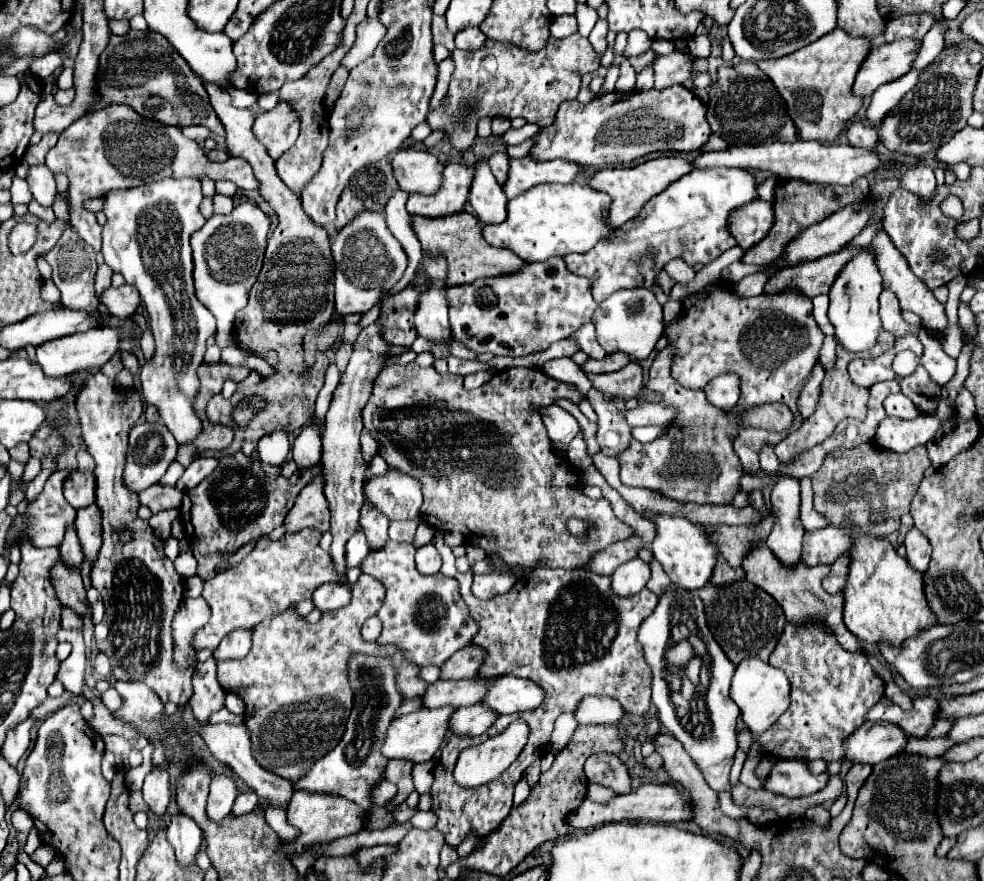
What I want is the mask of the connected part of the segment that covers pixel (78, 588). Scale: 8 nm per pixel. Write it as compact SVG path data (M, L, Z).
M59 558L59 562L51 568L51 582L61 604L73 608L79 616L85 616L91 612L79 568L67 566L63 558Z

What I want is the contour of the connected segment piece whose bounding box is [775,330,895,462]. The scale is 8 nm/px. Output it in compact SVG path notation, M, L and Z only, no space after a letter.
M881 330L879 332L879 338L877 338L877 344L863 352L863 354L851 354L847 352L839 342L837 342L837 358L835 358L835 366L833 370L825 372L825 378L821 382L821 394L819 394L819 400L817 400L817 408L815 408L815 414L811 418L807 418L799 430L795 430L793 434L789 434L785 440L781 440L777 446L775 446L775 454L779 456L781 462L793 458L793 454L797 454L797 450L805 450L809 446L815 446L819 442L823 442L825 438L829 438L829 434L833 434L837 422L841 422L843 418L859 418L863 420L865 414L867 414L867 398L869 398L869 392L865 388L859 388L851 382L849 378L849 372L847 372L847 364L857 358L857 356L865 356L865 358L875 358L875 356L881 356L885 350L889 350L893 346L893 334L887 332L887 330Z

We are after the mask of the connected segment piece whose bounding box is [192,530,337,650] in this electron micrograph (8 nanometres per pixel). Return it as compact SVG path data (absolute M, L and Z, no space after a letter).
M301 530L297 534L285 534L279 540L269 540L261 536L253 552L237 566L215 574L205 582L202 597L211 608L211 620L193 636L193 646L197 650L215 650L229 632L237 628L253 630L259 622L269 616L281 614L287 608L299 604L301 600L311 600L317 586L335 582L337 574L329 554L319 546L319 530Z

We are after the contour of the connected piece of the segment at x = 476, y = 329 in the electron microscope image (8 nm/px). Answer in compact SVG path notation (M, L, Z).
M549 258L545 262L525 264L525 270L521 274L509 274L505 278L483 278L471 284L449 288L449 322L453 336L473 352L491 352L495 356L527 356L545 350L549 348L549 344L569 338L579 326L591 322L597 306L599 304L593 302L593 296L589 294L589 280L569 272L563 258Z

